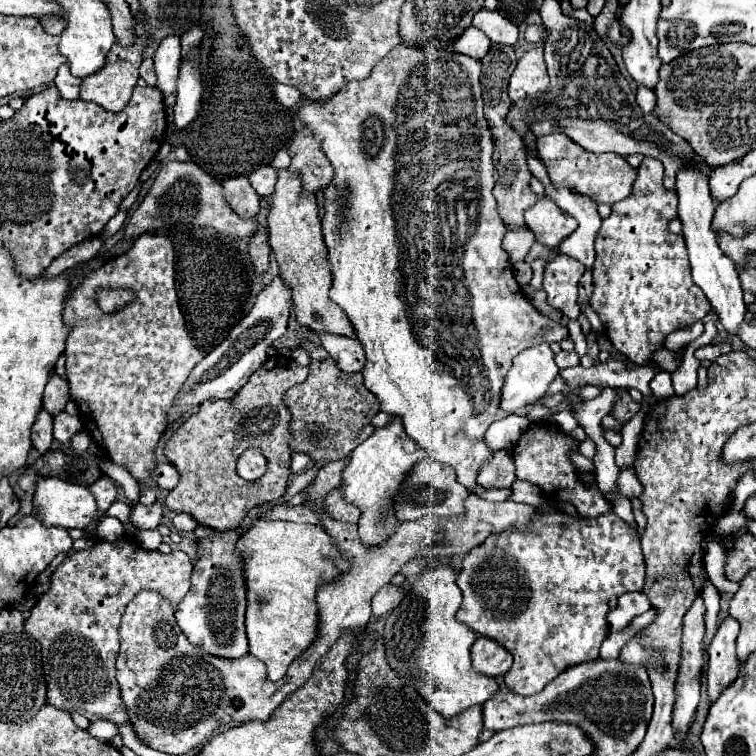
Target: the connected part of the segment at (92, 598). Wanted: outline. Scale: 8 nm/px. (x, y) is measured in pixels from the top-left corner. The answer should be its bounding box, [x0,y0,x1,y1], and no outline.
[26,540,192,726]

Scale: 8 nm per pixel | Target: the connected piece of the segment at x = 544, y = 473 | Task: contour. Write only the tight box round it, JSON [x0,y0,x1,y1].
[512,422,612,516]

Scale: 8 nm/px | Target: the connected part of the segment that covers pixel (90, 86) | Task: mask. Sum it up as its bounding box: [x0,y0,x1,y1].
[80,22,150,112]

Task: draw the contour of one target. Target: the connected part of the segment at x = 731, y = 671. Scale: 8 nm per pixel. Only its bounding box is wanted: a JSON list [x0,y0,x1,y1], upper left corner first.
[706,618,738,706]

